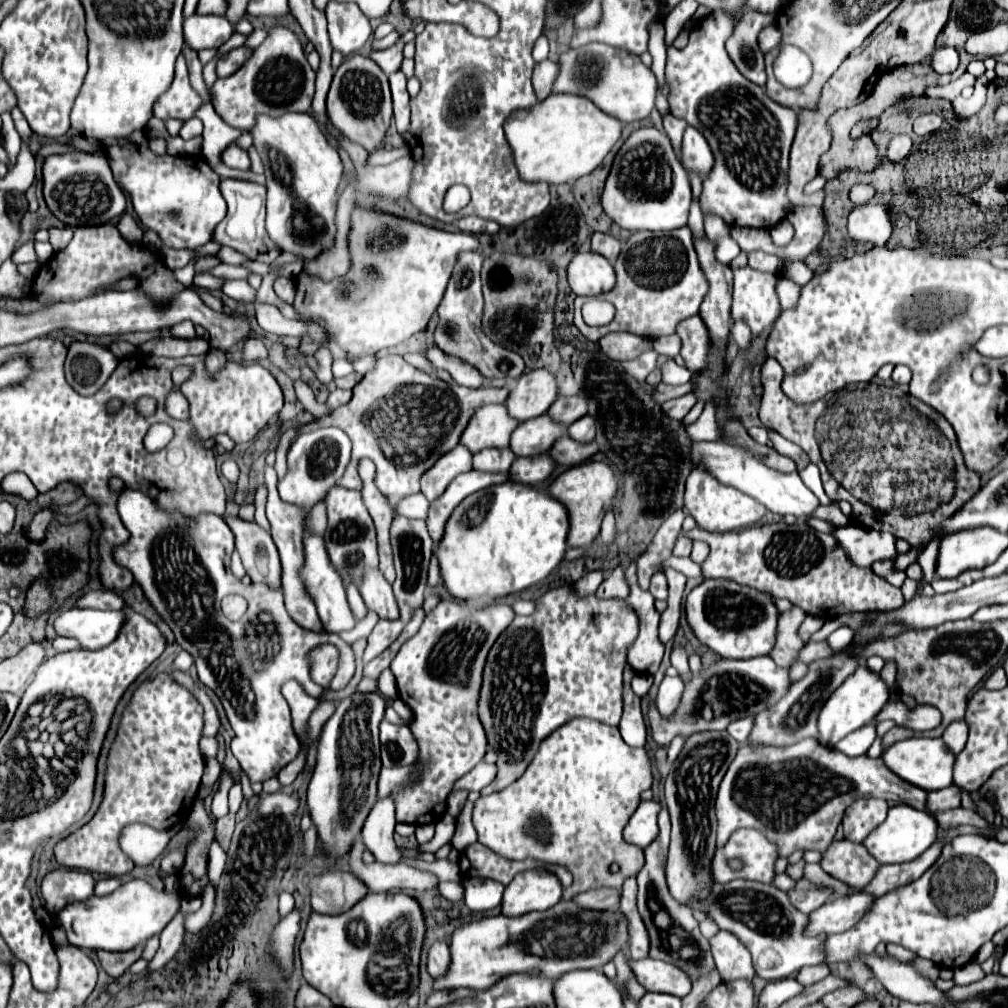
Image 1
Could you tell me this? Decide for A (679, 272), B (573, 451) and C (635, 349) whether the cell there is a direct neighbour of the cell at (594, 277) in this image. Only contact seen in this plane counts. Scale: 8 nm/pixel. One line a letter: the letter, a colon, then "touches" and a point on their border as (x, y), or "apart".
A: touches (613, 285)
B: apart
C: apart

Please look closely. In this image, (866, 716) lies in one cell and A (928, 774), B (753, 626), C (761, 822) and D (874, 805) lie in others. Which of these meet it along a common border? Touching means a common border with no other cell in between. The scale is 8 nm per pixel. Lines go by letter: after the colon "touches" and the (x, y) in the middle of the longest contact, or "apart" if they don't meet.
A: apart
B: apart
C: touches (825, 744)
D: apart

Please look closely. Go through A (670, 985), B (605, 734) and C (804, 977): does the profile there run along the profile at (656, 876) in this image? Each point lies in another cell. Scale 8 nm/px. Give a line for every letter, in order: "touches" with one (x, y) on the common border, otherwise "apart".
A: touches (672, 964)
B: touches (644, 861)
C: apart

